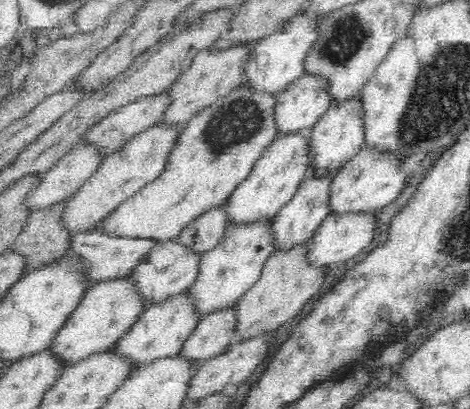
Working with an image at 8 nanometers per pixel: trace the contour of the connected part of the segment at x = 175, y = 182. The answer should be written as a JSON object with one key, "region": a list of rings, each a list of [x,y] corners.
{"region":[[[237,87],[227,96],[195,113],[181,126],[174,145],[167,155],[163,172],[145,184],[132,198],[121,202],[95,230],[115,238],[151,240],[157,243],[177,240],[183,230],[200,215],[224,205],[231,196],[231,191],[247,178],[253,164],[263,154],[266,146],[277,138],[273,105],[274,97],[270,94],[255,93]]]}

